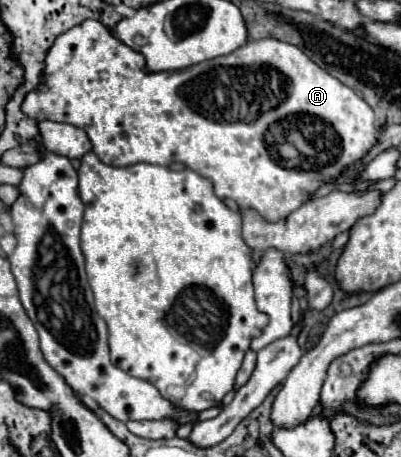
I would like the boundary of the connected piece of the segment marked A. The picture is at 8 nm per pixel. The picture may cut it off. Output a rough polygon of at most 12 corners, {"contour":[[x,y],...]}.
{"contour":[[86,20],[22,112],[286,218],[378,140],[274,38],[186,70]]}

